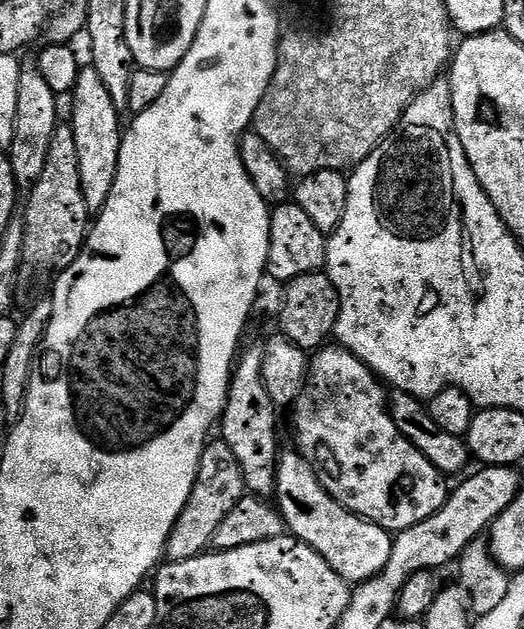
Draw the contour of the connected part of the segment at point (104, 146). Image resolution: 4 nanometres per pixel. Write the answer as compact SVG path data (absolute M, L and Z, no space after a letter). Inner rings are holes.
M91 67L82 68L71 94L73 100L73 134L75 155L79 155L79 183L83 187L83 199L90 211L100 211L115 183L121 138L123 136L122 114L111 103L111 94L103 87L99 75Z

